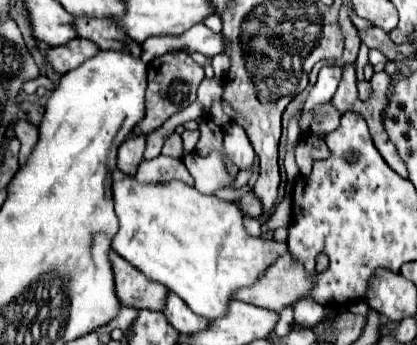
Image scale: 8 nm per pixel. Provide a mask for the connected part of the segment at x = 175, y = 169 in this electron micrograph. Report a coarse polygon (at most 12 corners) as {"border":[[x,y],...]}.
{"border":[[156,156],[144,160],[136,180],[182,180],[194,184],[180,158]]}

